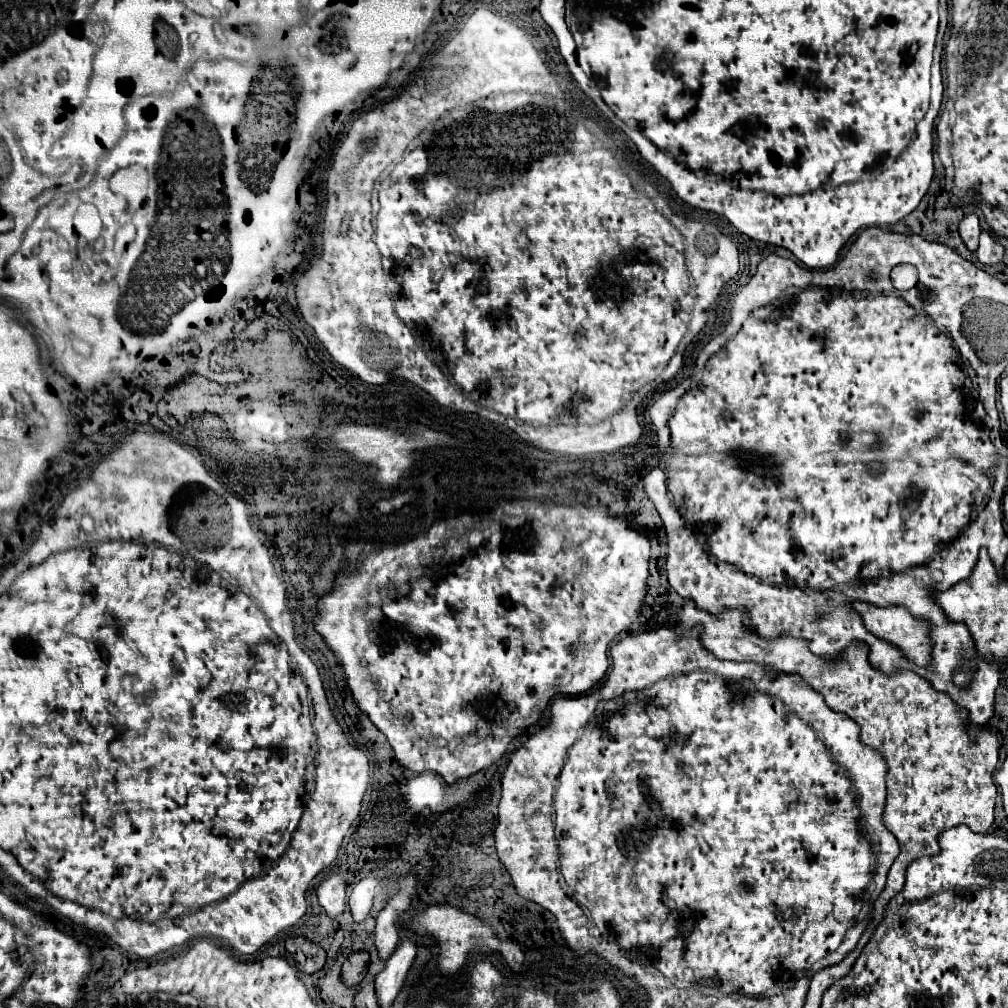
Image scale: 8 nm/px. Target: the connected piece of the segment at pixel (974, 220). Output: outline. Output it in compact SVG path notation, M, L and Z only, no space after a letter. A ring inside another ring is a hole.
M972 213L968 217L964 217L964 221L960 223L960 229L958 229L964 245L974 253L978 249L978 235L980 235L980 223L978 223L978 217Z

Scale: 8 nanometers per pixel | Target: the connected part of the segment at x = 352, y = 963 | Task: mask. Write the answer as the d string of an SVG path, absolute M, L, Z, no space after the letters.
M358 951L358 953L352 953L344 965L342 965L342 983L346 987L358 987L360 981L364 979L366 975L366 967L368 967L368 959L370 955L364 953L364 951Z

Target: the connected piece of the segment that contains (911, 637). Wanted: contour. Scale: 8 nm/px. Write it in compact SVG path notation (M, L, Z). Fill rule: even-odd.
M854 601L852 603L852 609L860 615L864 627L878 639L882 641L888 641L892 643L896 649L900 649L900 653L920 665L920 667L930 667L930 661L932 661L932 639L930 639L930 631L932 631L932 625L930 621L922 619L922 617L914 617L908 609L900 607L900 605L890 605L890 607L876 607L876 605L870 605L870 603L862 603L862 601Z

